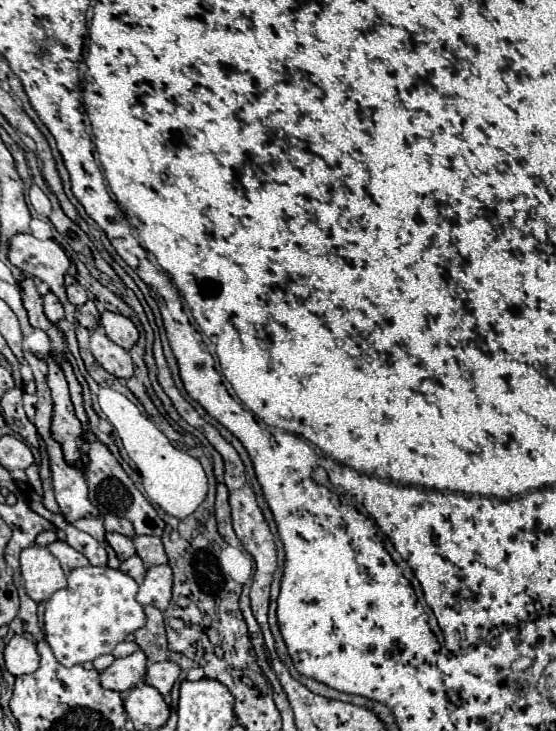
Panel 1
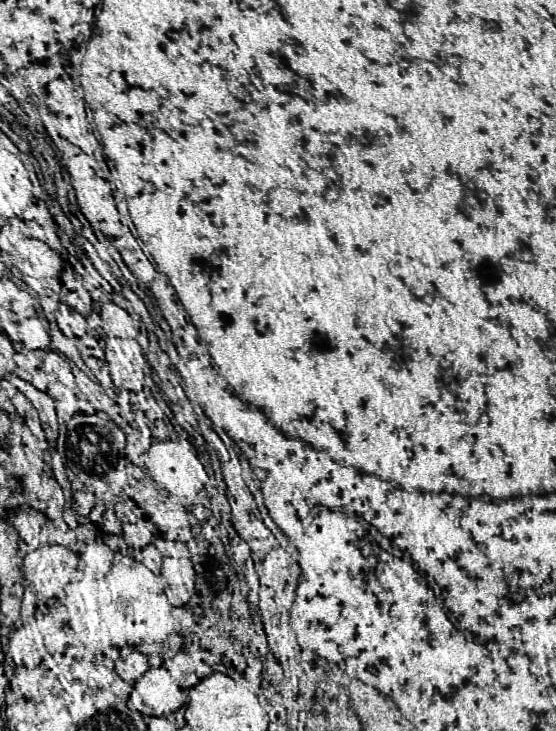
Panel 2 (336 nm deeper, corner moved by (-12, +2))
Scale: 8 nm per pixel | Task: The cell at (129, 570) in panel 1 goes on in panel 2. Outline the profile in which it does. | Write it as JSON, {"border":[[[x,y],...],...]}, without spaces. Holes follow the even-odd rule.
{"border":[[[150,543],[150,545],[146,545],[144,549],[140,549],[140,551],[136,551],[134,553],[134,559],[136,561],[140,561],[140,563],[144,563],[152,573],[160,573],[160,565],[162,565],[162,555],[160,555],[160,551]]]}

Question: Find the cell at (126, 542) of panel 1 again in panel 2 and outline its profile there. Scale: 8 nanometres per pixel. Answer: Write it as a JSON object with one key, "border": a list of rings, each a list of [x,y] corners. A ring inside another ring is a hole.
{"border":[[[134,523],[134,525],[122,525],[124,527],[124,541],[132,547],[132,549],[142,549],[142,547],[146,547],[148,543],[150,543],[150,539],[152,539],[152,533],[144,527],[144,525],[140,525],[140,523]]]}

